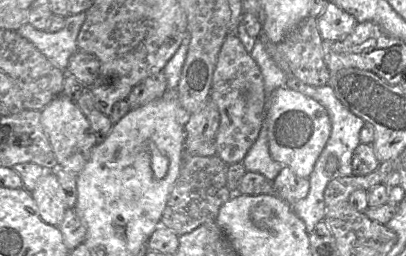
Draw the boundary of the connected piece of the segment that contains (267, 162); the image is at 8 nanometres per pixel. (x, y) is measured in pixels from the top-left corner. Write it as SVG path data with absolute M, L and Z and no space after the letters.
M266 119L263 122L256 141L241 163L246 171L260 173L270 181L273 181L283 168L281 163L271 157Z

